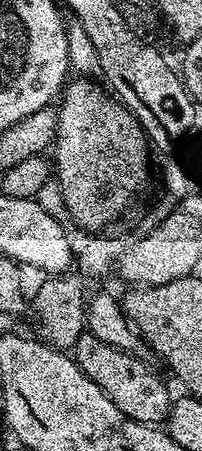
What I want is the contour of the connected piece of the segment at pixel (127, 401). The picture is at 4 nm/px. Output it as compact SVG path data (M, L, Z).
M84 332L72 347L72 357L84 376L95 382L110 397L112 404L132 420L158 424L170 413L172 393L169 388L162 383L160 375L153 374L131 351L112 348L95 334Z

